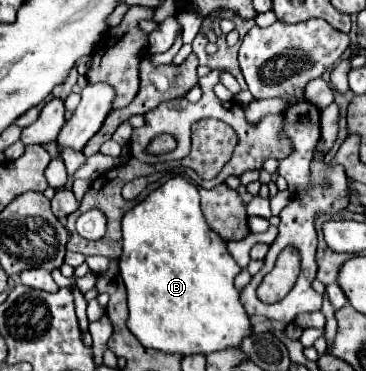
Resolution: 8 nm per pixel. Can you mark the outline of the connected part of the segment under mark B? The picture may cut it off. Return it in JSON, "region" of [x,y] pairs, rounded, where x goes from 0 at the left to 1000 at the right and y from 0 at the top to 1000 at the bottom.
{"region":[[[500,477],[462,482],[451,499],[407,520],[396,542],[352,563],[336,580],[331,612],[336,682],[325,730],[342,757],[352,811],[347,876],[385,919],[385,930],[489,957],[571,957],[620,935],[653,935],[658,914],[686,898],[686,865],[669,833],[658,833],[653,784],[637,774],[637,752],[658,720],[620,677],[620,650],[604,644],[577,612],[566,612],[549,580],[538,504]]]}

